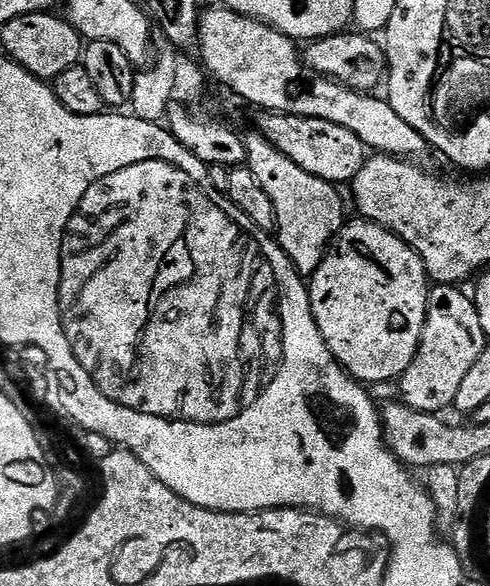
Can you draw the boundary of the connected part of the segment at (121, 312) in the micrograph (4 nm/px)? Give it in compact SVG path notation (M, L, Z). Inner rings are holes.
M160 160L137 162L137 166L125 166L125 170L117 170L115 180L117 180L117 190L97 190L95 192L97 204L93 206L97 206L97 210L105 210L111 206L127 208L125 214L129 220L119 230L119 234L115 238L115 240L121 240L121 244L101 244L101 246L111 246L111 248L107 252L107 258L103 258L103 262L97 268L99 274L91 274L89 278L85 278L81 282L81 288L77 290L73 302L67 304L69 308L59 310L59 317L63 320L65 338L69 338L69 342L75 349L81 362L81 370L85 370L85 374L89 374L89 378L93 378L93 386L97 386L97 390L101 390L101 394L105 394L105 398L109 398L109 402L117 402L117 406L127 408L127 412L135 412L135 416L148 416L151 424L154 420L163 420L163 424L225 422L225 420L235 418L235 414L243 414L243 412L251 410L261 400L261 394L267 392L267 387L275 384L275 379L282 373L285 362L281 285L278 284L278 275L273 274L274 263L270 261L263 243L260 240L255 240L255 236L251 236L251 232L247 232L247 228L243 228L243 224L233 226L233 222L229 222L229 214L225 214L220 209L221 202L209 201L206 192L197 186L197 182L193 182L189 178L187 168L173 166L173 162L161 162ZM155 278L159 278L159 292L169 292L169 294L159 304L159 310L155 312L153 322L149 326L151 310L153 310L151 302L155 298ZM147 328L149 328L149 338L151 338L153 346L157 346L155 340L159 338L159 354L157 354L157 358L153 358L153 362L145 362L147 370L141 372L139 382L129 384L129 378L133 378L131 376L133 370L129 370L131 362L133 362L133 354L135 354L133 348L137 344L149 344L145 338L137 338L137 334L147 332Z

